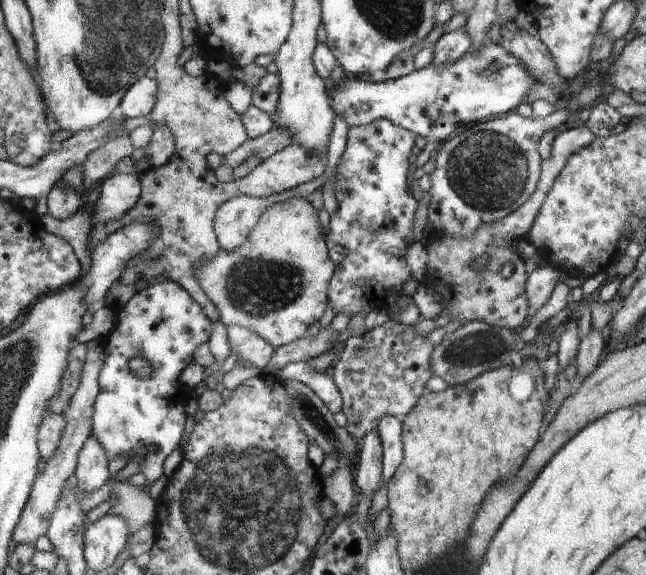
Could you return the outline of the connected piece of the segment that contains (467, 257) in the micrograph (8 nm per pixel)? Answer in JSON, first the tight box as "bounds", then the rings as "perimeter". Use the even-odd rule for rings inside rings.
{"bounds":[419,125,595,332],"perimeter":[[[585,125],[560,132],[552,144],[550,158],[542,162],[540,182],[537,182],[536,190],[528,196],[523,207],[519,207],[498,222],[482,224],[474,232],[472,238],[456,238],[444,232],[439,233],[435,229],[431,234],[428,232],[430,242],[424,245],[426,256],[428,256],[428,266],[419,283],[424,287],[432,288],[439,295],[441,312],[448,311],[450,322],[454,320],[466,324],[472,320],[480,320],[494,328],[506,328],[506,330],[518,332],[518,326],[526,320],[528,300],[524,294],[524,288],[526,288],[524,258],[518,254],[518,250],[516,252],[512,250],[512,242],[514,238],[522,240],[531,231],[548,192],[552,189],[554,182],[559,179],[560,172],[567,166],[568,159],[591,144],[595,138],[595,134]],[[483,255],[488,257],[488,264],[482,270],[474,270],[472,262]],[[506,262],[514,264],[515,267],[514,272],[508,278],[504,278],[501,272]]]}

